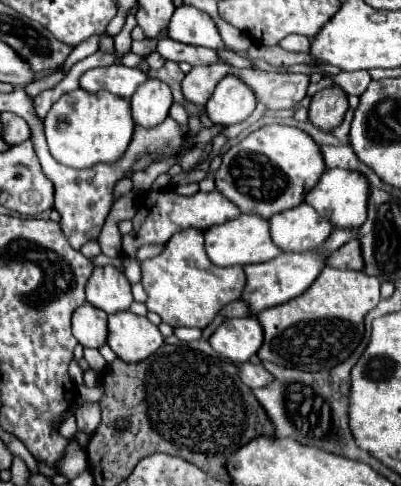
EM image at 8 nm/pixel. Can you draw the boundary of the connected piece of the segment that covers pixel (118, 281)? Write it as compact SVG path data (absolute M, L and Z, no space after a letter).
M95 267L87 281L87 303L105 311L107 315L127 311L133 303L131 283L115 267Z

